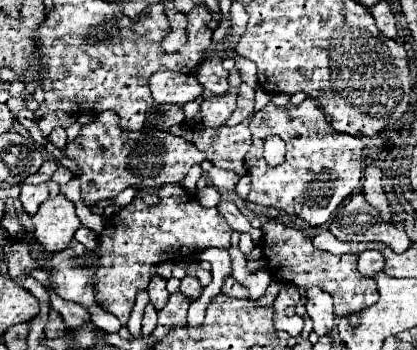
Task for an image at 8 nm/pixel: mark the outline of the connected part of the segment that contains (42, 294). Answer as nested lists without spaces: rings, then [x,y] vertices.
[[[26,276],[24,278],[24,282],[22,282],[22,286],[28,290],[28,292],[32,292],[36,298],[38,298],[38,302],[40,302],[40,320],[44,320],[46,318],[46,312],[50,310],[50,298],[48,298],[48,290],[38,282],[38,280],[34,280],[32,276]]]

